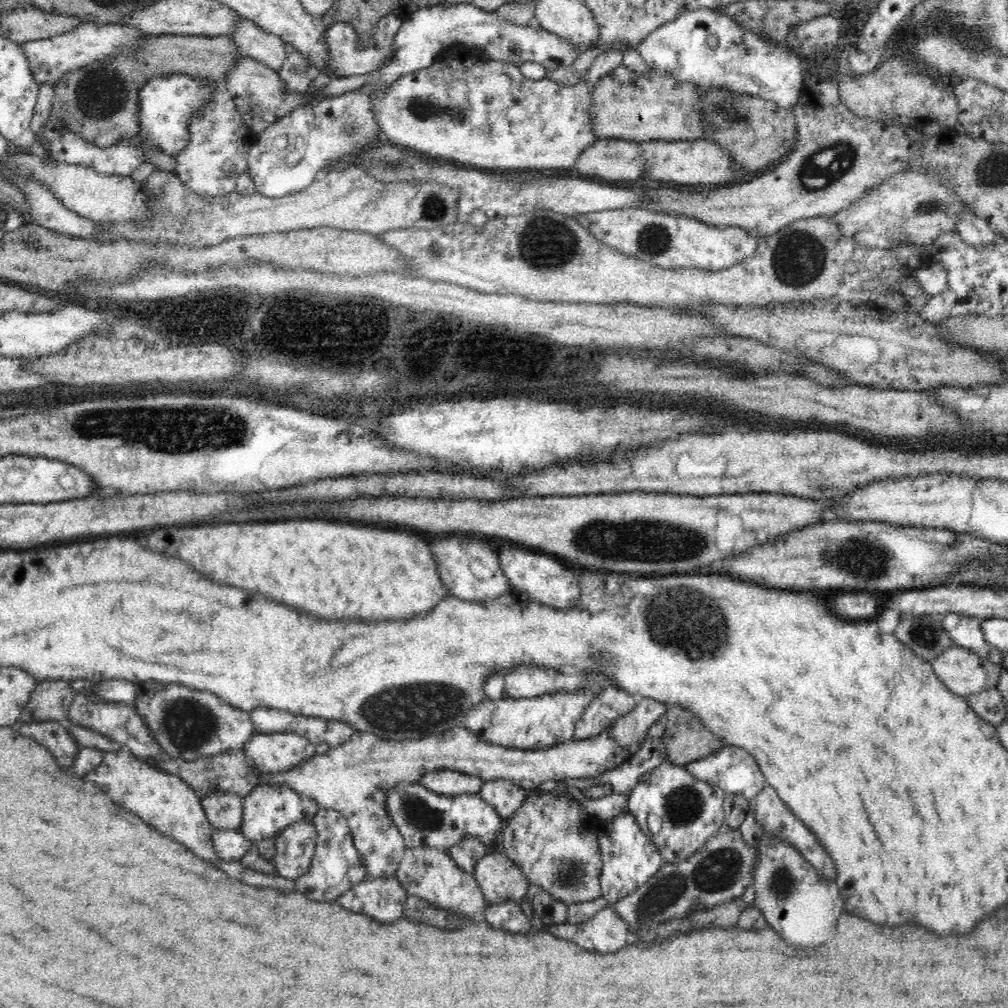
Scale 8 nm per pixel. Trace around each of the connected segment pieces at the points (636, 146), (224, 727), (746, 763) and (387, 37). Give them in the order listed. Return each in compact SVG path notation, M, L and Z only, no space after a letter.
M597 139L596 142L590 144L578 156L575 164L578 172L582 176L598 176L604 180L640 180L646 177L644 174L644 166L646 159L640 155L640 143L633 140L624 139Z
M156 681L135 683L135 687L136 700L132 706L150 727L154 741L166 757L190 761L243 749L254 732L249 712L234 708L208 692Z
M726 745L724 748L720 748L718 752L686 763L684 767L688 772L692 773L694 779L706 782L712 788L719 787L726 794L742 795L748 800L758 796L768 785L755 758L748 754L744 748L734 745Z
M394 14L383 16L378 22L376 31L373 34L372 42L365 45L358 41L358 33L352 24L344 21L336 22L327 26L324 34L324 43L328 43L330 51L330 68L326 70L328 76L346 77L356 74L375 73L382 68L384 60L392 54L392 44L402 22L402 17Z

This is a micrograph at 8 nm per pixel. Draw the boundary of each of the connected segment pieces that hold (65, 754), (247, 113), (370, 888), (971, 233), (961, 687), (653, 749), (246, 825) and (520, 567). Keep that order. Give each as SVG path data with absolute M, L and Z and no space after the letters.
M50 720L44 722L32 721L26 724L17 723L19 733L34 739L44 746L56 758L60 766L70 768L79 751L79 744L67 729L65 722Z
M241 55L236 60L236 66L232 72L226 74L224 79L229 94L233 97L234 103L242 113L245 124L256 135L264 132L270 124L284 118L288 113L296 110L298 106L307 106L308 98L296 91L286 91L286 85L278 71L268 68L264 63L253 58Z
M395 877L366 878L336 898L338 904L352 912L368 914L376 922L394 922L404 917L404 903L408 896Z
M972 209L964 210L956 222L956 233L970 246L986 248L993 246L996 233L990 228L986 219L980 218Z
M956 645L929 661L945 687L964 697L997 688L1002 672L1001 665L981 659L975 652Z
M649 738L644 741L644 744L641 744L640 750L633 754L627 762L623 762L614 770L602 772L594 779L599 781L600 786L604 784L612 786L613 793L628 796L642 776L658 768L664 761L664 739Z
M256 786L244 800L244 818L238 829L252 843L270 839L290 824L304 821L312 823L320 807L316 800L300 797L296 792L284 786Z
M502 546L500 548L499 561L506 577L508 584L512 589L523 592L530 596L530 600L540 602L544 606L556 608L556 610L568 610L576 606L576 600L580 600L580 586L570 586L576 582L574 570L566 570L556 558L549 554L530 552L530 550L518 550L516 546Z

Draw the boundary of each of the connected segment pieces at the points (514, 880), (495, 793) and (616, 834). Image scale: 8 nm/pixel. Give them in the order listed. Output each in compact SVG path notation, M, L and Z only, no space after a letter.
M489 853L484 855L482 860L476 864L473 875L488 905L502 904L502 902L520 904L527 894L529 882L526 875L504 854Z
M505 779L484 782L479 796L503 819L512 819L527 800L525 790Z
M628 809L610 820L593 819L592 825L598 836L603 860L599 878L602 887L601 894L611 906L632 894L639 886L646 884L660 870L664 860L656 846L641 831L636 817L632 816Z

